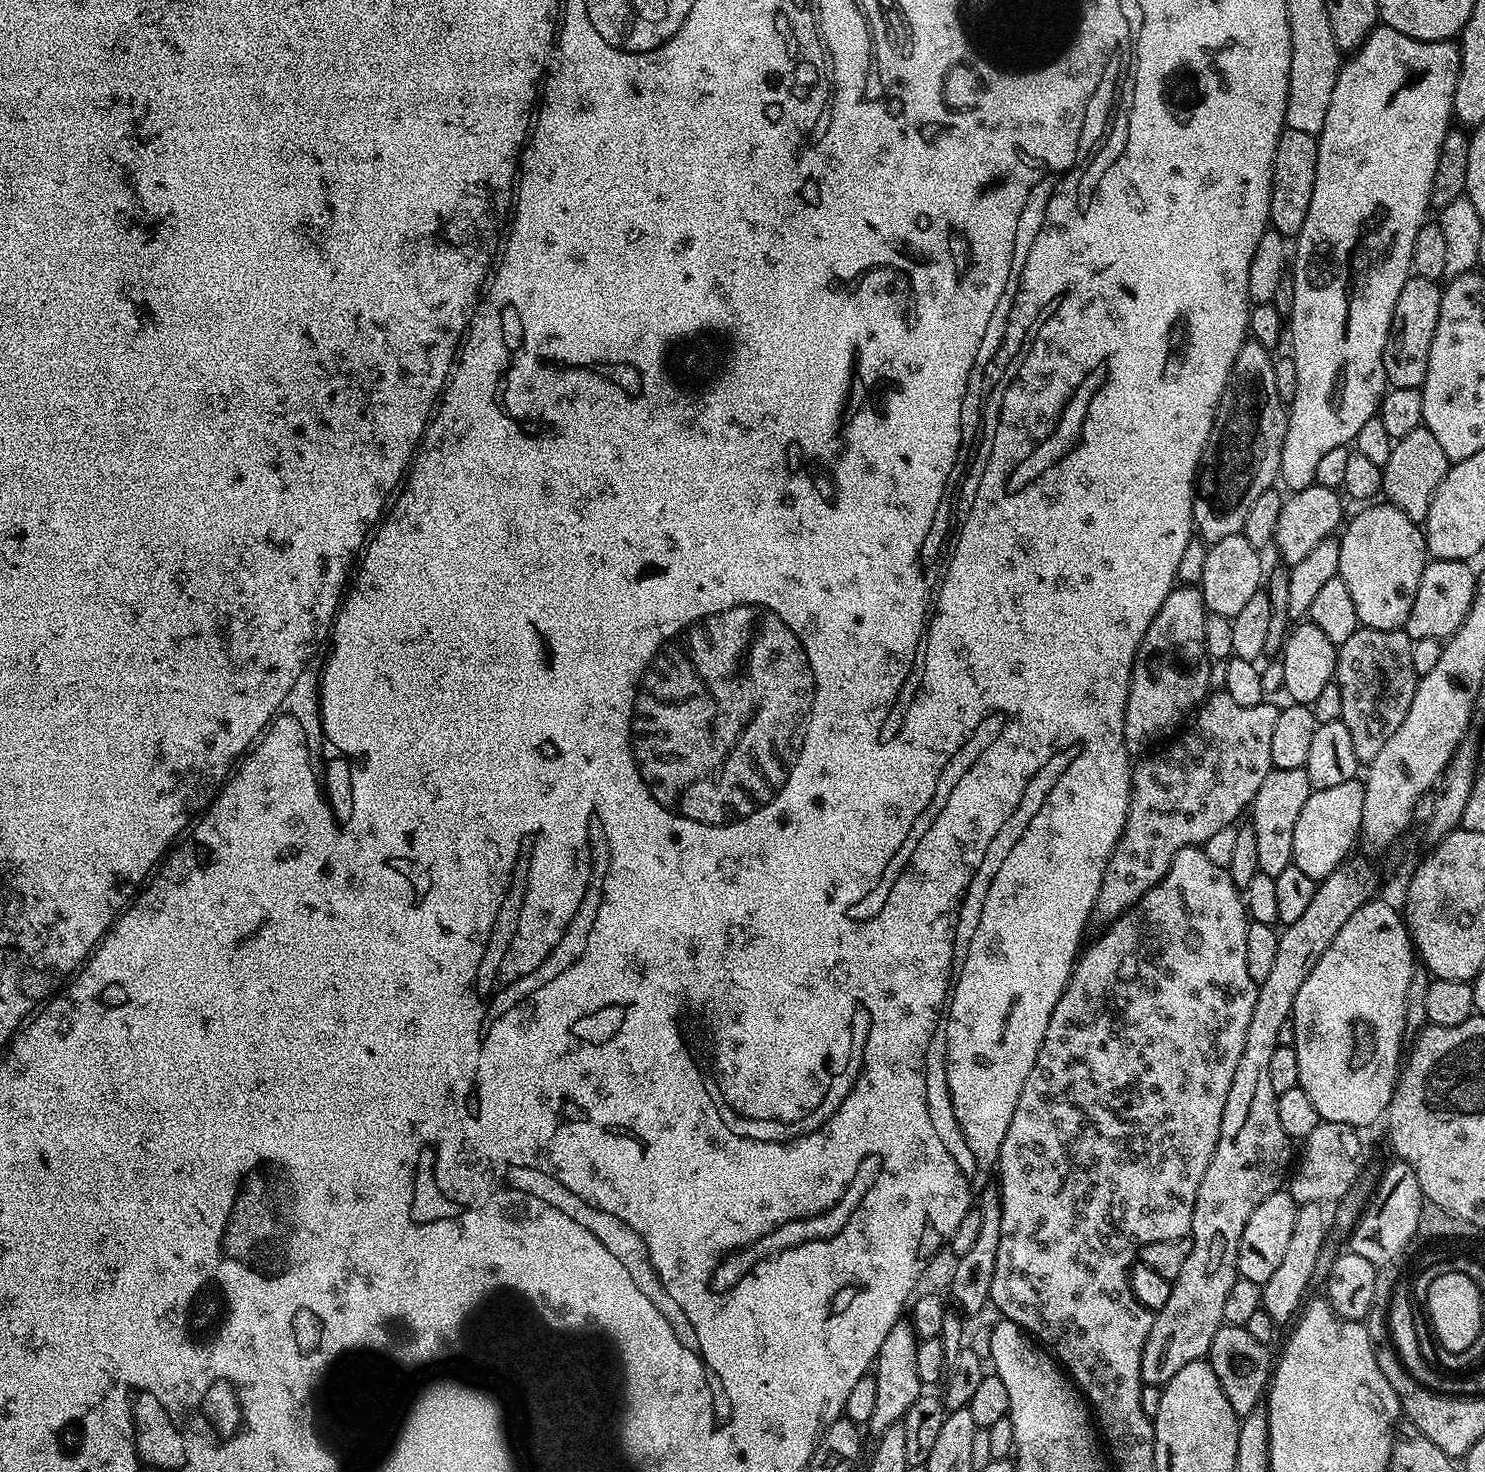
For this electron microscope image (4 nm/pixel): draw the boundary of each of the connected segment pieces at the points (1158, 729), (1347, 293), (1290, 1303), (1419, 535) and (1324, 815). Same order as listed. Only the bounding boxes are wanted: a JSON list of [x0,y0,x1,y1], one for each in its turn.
[[1124,586,1214,754],[1279,26,1460,490],[1260,1204,1330,1326],[1339,502,1430,629],[1292,778,1364,882]]

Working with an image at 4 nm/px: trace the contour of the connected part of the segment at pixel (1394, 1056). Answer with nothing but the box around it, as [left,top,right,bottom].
[1290,898,1414,1126]

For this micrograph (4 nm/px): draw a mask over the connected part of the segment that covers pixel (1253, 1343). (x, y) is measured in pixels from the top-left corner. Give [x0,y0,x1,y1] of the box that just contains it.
[1206,1324,1274,1418]

